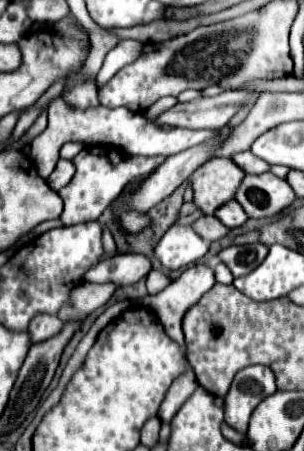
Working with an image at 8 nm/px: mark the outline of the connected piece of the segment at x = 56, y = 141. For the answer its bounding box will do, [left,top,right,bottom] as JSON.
[31,98,217,178]

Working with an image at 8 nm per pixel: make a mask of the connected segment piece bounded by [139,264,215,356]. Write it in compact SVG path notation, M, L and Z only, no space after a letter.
M193 264L189 266L177 280L173 280L165 290L161 290L155 296L147 296L139 300L141 306L151 308L159 322L163 324L169 338L173 338L179 346L183 356L185 350L185 338L181 332L181 318L185 310L191 308L207 290L211 290L215 284L213 270L205 264Z

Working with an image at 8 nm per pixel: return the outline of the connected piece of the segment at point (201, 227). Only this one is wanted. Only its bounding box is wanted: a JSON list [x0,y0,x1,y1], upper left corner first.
[193,216,229,242]

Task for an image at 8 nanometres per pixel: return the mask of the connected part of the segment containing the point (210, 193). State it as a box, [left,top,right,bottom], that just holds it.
[191,158,245,214]

